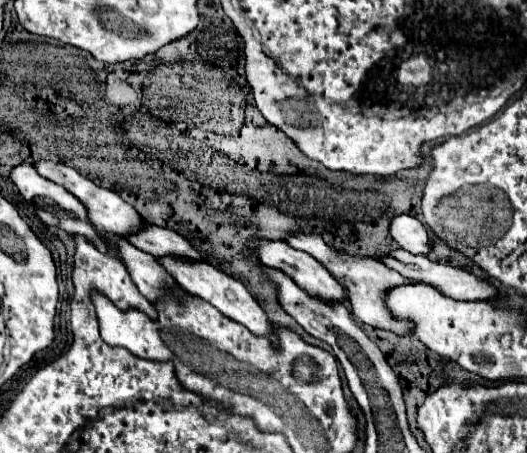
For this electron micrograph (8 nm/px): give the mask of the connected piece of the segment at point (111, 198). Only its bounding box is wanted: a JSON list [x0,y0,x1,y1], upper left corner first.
[32,160,142,236]

